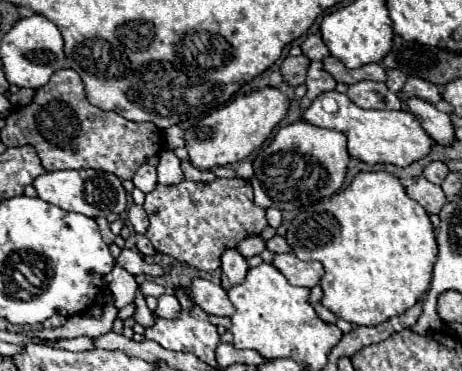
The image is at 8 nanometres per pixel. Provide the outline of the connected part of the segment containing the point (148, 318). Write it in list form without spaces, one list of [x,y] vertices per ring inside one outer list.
[[[136,292],[136,314],[134,314],[134,318],[136,318],[136,322],[142,324],[144,328],[152,326],[152,322],[156,320],[154,314],[152,314],[152,310],[146,306],[146,300],[144,300],[144,296],[142,296],[140,292]]]

